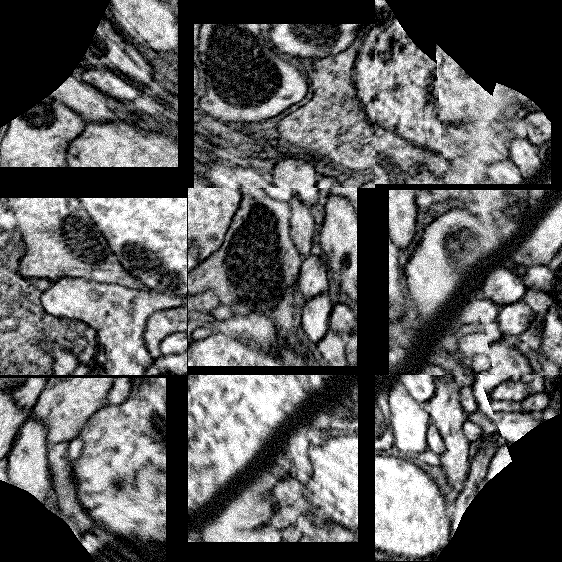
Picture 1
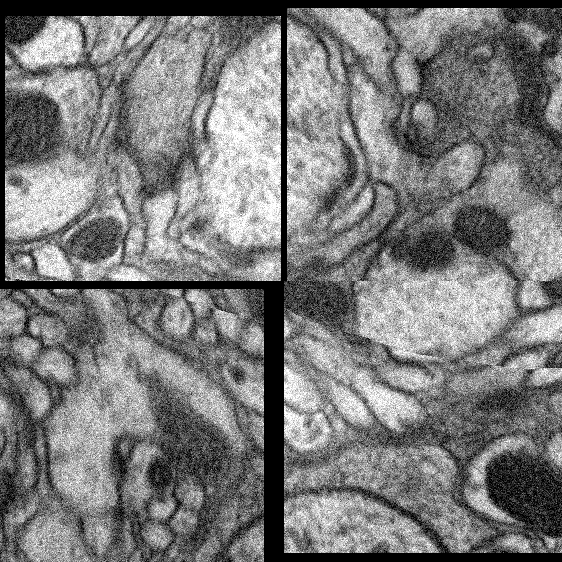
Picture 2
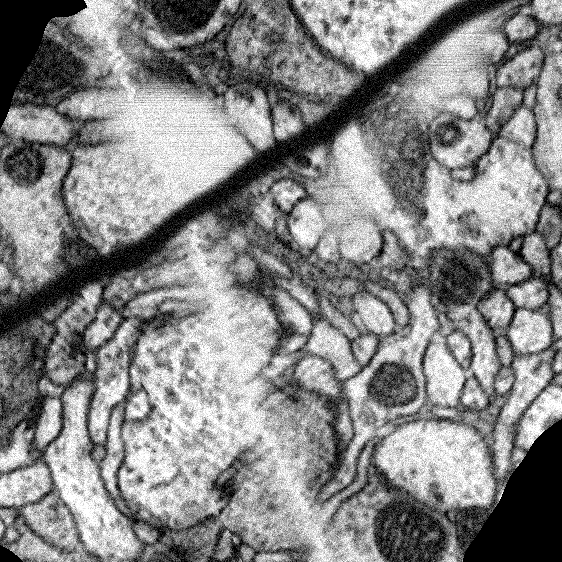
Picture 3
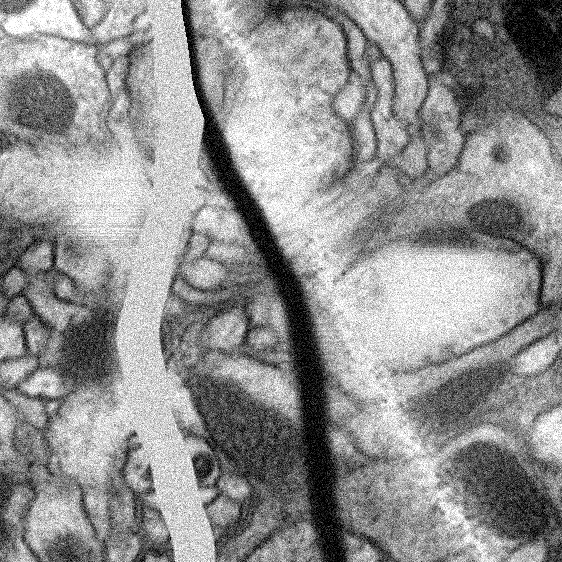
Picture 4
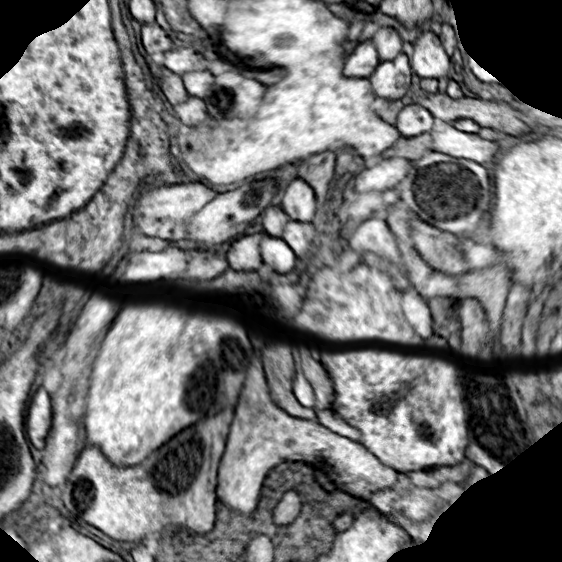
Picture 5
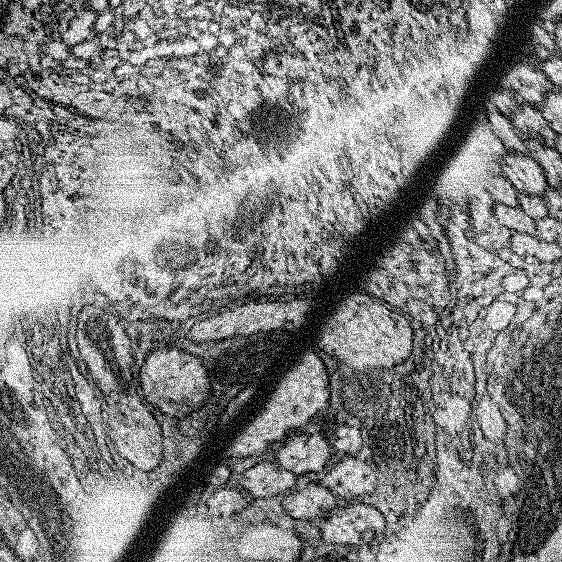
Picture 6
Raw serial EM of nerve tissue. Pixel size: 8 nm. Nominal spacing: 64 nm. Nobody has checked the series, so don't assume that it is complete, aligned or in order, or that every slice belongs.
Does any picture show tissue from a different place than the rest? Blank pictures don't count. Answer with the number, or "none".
6

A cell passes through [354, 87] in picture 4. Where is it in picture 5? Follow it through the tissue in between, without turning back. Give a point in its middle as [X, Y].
[329, 419]

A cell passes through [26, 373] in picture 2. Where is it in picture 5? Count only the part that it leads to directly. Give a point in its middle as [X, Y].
[367, 30]

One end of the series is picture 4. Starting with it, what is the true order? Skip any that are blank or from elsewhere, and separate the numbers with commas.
4, 3, 2, 1, 5

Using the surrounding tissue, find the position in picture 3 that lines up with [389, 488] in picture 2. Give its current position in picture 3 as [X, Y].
[296, 41]

